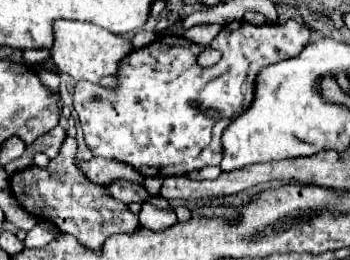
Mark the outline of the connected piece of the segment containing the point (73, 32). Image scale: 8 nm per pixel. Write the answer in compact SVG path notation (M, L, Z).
M58 19L54 23L54 45L50 49L50 55L52 55L54 63L58 65L60 73L68 73L76 81L86 79L92 83L114 87L116 85L114 73L118 69L118 61L124 55L128 55L130 51L132 51L130 41L126 41L110 31L104 31L102 27L96 27L92 23L66 21L66 19Z

